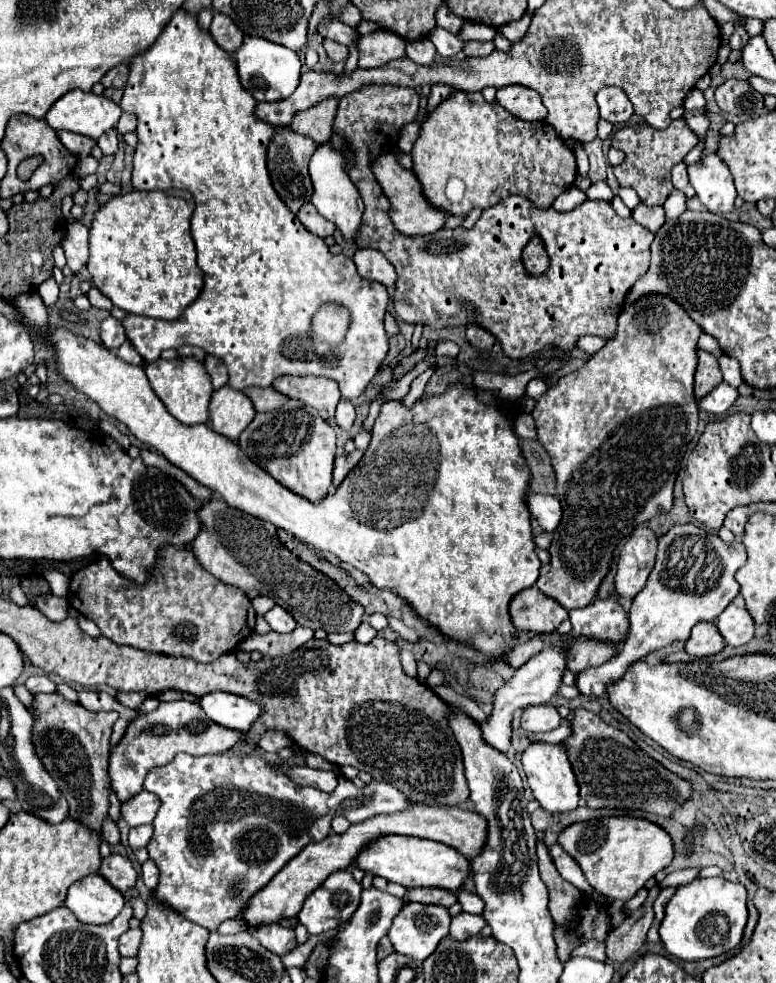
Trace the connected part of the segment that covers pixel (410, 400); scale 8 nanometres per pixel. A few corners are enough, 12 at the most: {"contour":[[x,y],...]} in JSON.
{"contour":[[427,369],[413,379],[409,393],[401,399],[407,409],[423,397],[433,373]]}

